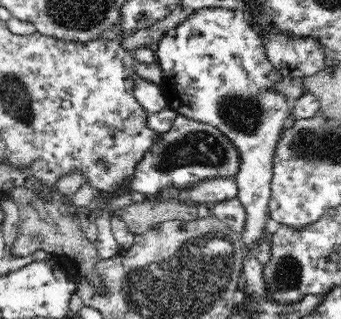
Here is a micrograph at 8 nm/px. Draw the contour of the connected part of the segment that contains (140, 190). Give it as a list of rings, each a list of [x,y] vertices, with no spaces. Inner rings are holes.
[[[178,114],[173,122],[173,128],[159,133],[159,140],[155,142],[151,151],[143,156],[138,168],[135,168],[131,184],[124,185],[117,193],[98,193],[93,207],[96,214],[109,213],[111,215],[113,237],[121,250],[129,249],[133,246],[135,236],[129,231],[123,218],[117,215],[122,202],[128,203],[172,187],[187,189],[199,185],[201,180],[207,180],[207,178],[222,176],[235,179],[239,172],[239,166],[241,166],[239,152],[227,135],[210,124],[197,122],[188,116]]]

